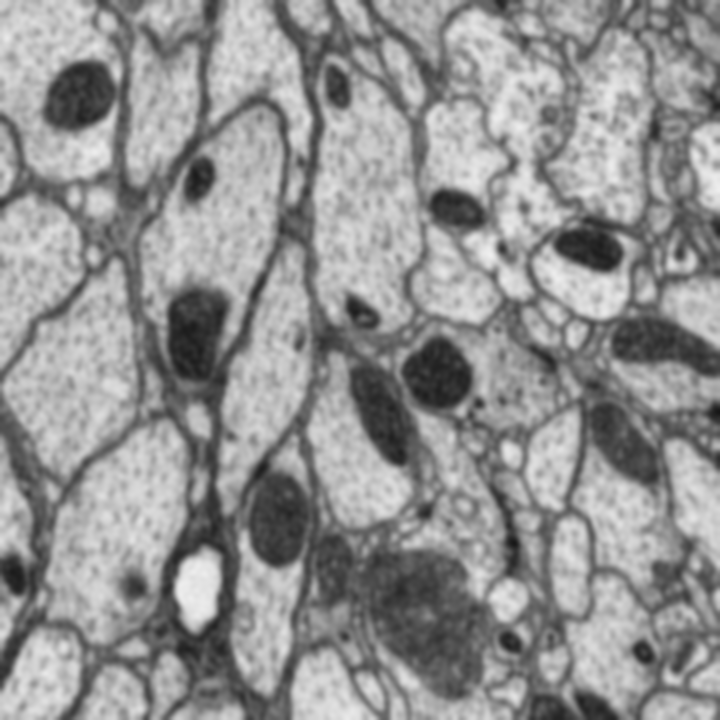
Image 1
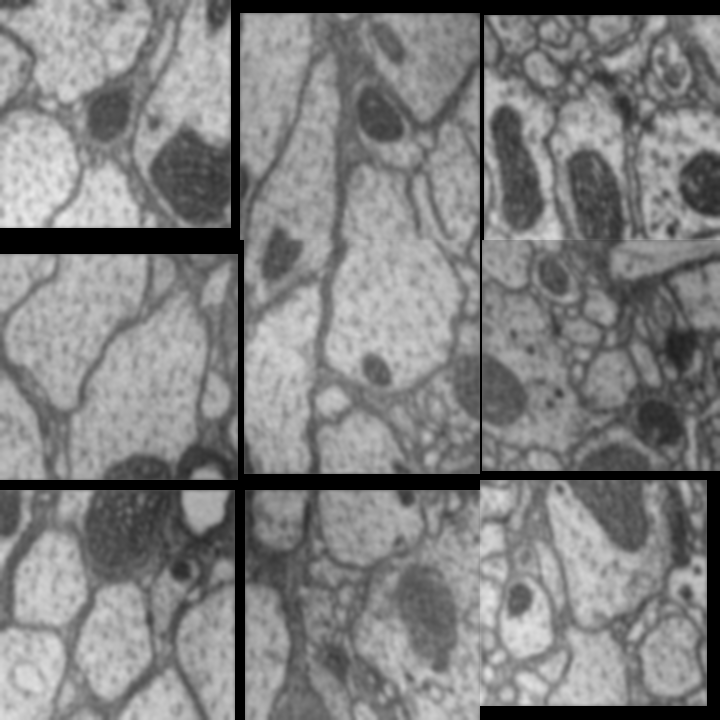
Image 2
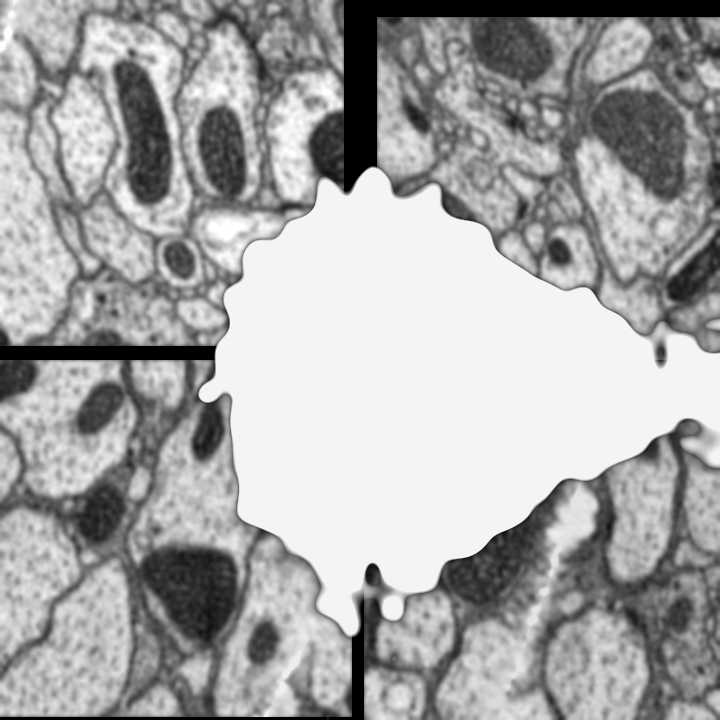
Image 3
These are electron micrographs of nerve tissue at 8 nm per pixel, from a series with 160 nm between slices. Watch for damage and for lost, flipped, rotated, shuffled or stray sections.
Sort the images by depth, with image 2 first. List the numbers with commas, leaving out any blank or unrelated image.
2, 3, 1

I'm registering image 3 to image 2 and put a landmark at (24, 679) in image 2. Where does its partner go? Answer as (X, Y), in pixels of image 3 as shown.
(389, 694)

